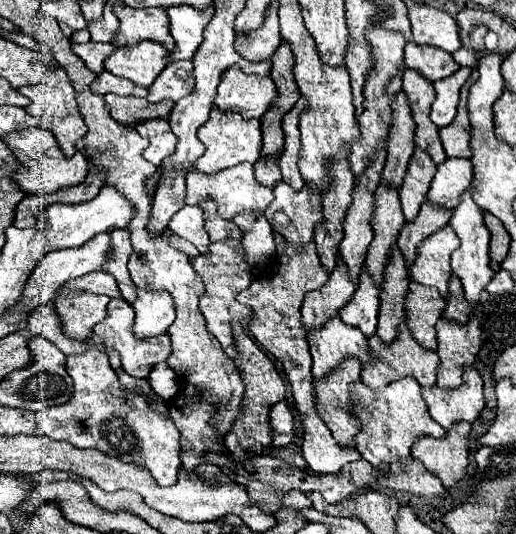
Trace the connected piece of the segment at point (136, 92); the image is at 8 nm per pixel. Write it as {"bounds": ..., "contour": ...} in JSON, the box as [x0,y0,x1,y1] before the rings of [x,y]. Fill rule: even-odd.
{"bounds":[89,71,149,97],"contour":[[[103,71],[95,81],[93,85],[89,85],[93,89],[93,93],[99,93],[99,95],[107,95],[107,93],[115,93],[115,95],[133,95],[133,97],[147,97],[149,89],[147,87],[137,87],[135,83],[127,81],[127,79],[121,79],[121,77],[115,77],[107,71]]]}

